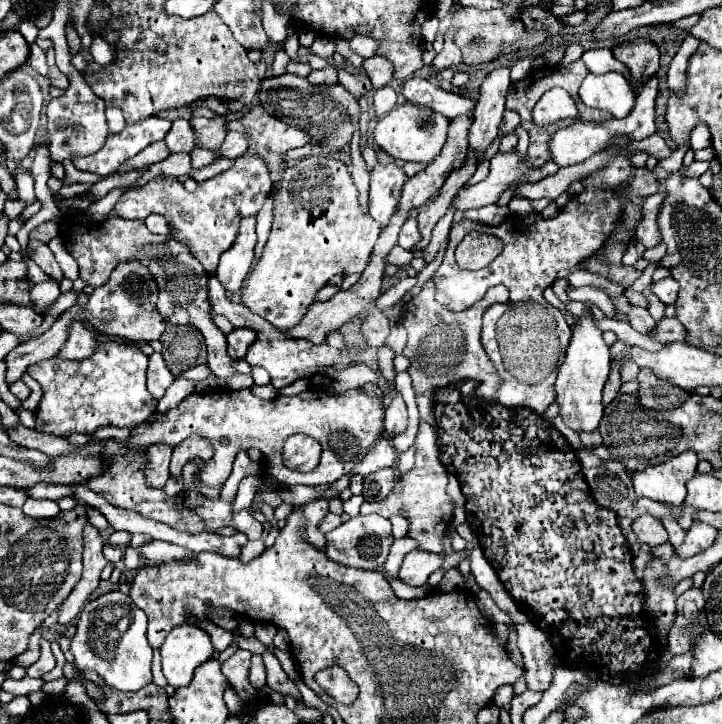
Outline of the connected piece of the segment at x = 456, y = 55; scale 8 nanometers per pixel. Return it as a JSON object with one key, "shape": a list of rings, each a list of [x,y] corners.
{"shape":[[[450,29],[444,35],[444,46],[440,53],[434,59],[434,69],[441,71],[452,65],[458,65],[462,62],[462,53],[454,43],[454,34]]]}

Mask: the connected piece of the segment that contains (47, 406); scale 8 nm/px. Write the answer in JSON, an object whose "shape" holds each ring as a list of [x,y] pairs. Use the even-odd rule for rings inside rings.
{"shape":[[[106,341],[98,345],[98,351],[90,359],[70,361],[62,357],[52,357],[42,363],[30,365],[28,373],[42,385],[42,401],[36,407],[36,429],[42,433],[54,433],[68,437],[72,433],[92,435],[100,427],[136,427],[144,423],[156,411],[156,399],[146,389],[146,367],[148,357],[132,345]]]}

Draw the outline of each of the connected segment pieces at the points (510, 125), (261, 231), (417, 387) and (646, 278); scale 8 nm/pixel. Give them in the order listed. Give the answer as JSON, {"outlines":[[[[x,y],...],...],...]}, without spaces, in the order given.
{"outlines":[[[[506,109],[506,111],[504,111],[504,121],[502,121],[500,129],[502,129],[504,133],[512,133],[512,129],[514,129],[518,123],[520,123],[520,115],[514,113],[514,111],[510,111],[510,109]]],[[[272,197],[266,199],[262,211],[256,215],[256,235],[258,235],[258,243],[256,243],[256,259],[260,259],[262,249],[266,245],[268,233],[270,233],[270,225],[272,225]]],[[[426,281],[422,291],[404,305],[404,321],[402,321],[404,329],[408,331],[408,343],[404,347],[404,355],[410,359],[408,373],[412,377],[414,391],[422,395],[434,395],[434,391],[440,387],[474,379],[478,383],[474,395],[478,399],[490,399],[498,389],[500,379],[492,367],[492,361],[482,349],[480,319],[490,305],[508,301],[510,301],[508,289],[496,285],[490,287],[484,299],[474,303],[474,307],[468,307],[466,311],[450,311],[448,307],[442,307],[434,299],[434,283]]],[[[650,263],[650,265],[648,265],[648,267],[644,269],[644,271],[642,271],[642,275],[640,275],[640,277],[638,277],[636,281],[634,281],[634,285],[632,285],[632,289],[640,293],[640,289],[642,289],[642,287],[646,287],[646,285],[650,285],[650,283],[652,283],[652,273],[656,271],[656,267],[658,267],[658,265],[654,265],[654,263]]]]}

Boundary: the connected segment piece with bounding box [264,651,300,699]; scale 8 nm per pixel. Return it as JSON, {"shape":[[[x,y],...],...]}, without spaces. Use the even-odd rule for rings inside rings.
{"shape":[[[270,651],[264,653],[264,665],[266,665],[266,673],[268,673],[266,683],[268,683],[270,689],[274,689],[274,691],[278,691],[282,695],[292,695],[294,699],[300,699],[298,687],[288,679],[288,675],[284,673],[280,661]]]}

